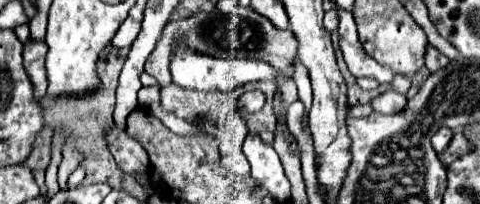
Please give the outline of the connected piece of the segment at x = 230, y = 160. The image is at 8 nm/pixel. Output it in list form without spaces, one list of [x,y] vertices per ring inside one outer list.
[[[235,117],[229,121],[229,131],[219,139],[219,151],[221,151],[221,163],[225,169],[237,173],[237,175],[249,175],[249,163],[241,151],[243,137],[247,135],[247,125],[241,117]]]

